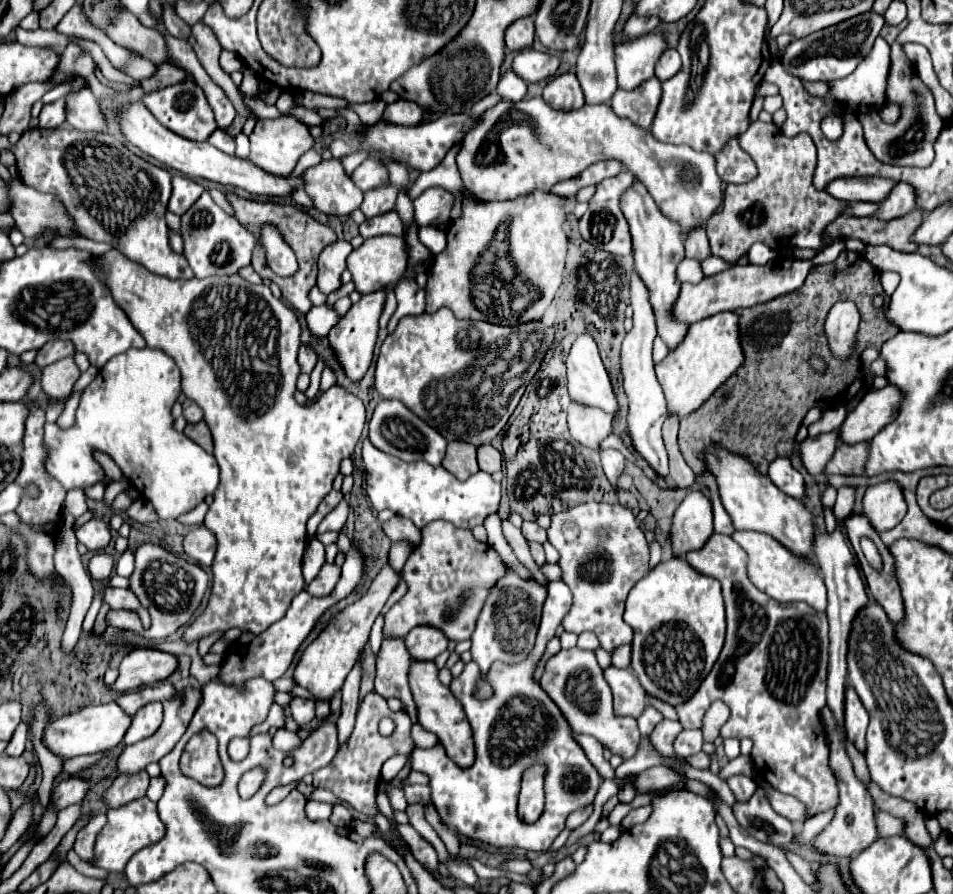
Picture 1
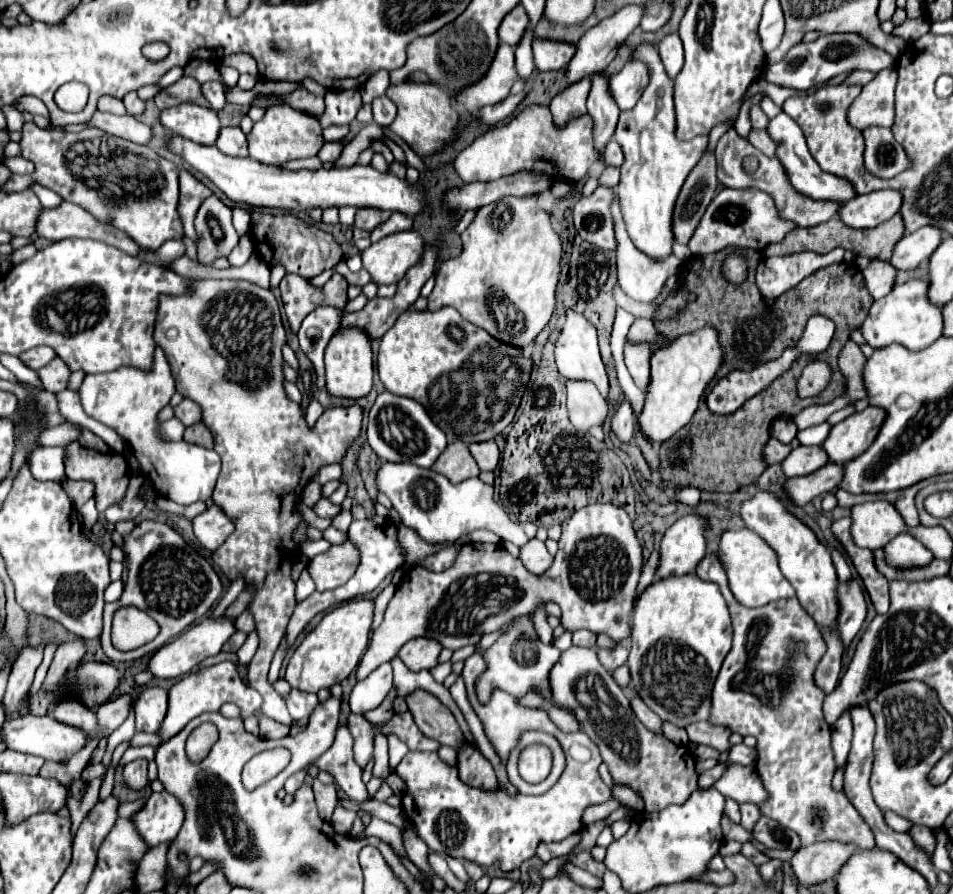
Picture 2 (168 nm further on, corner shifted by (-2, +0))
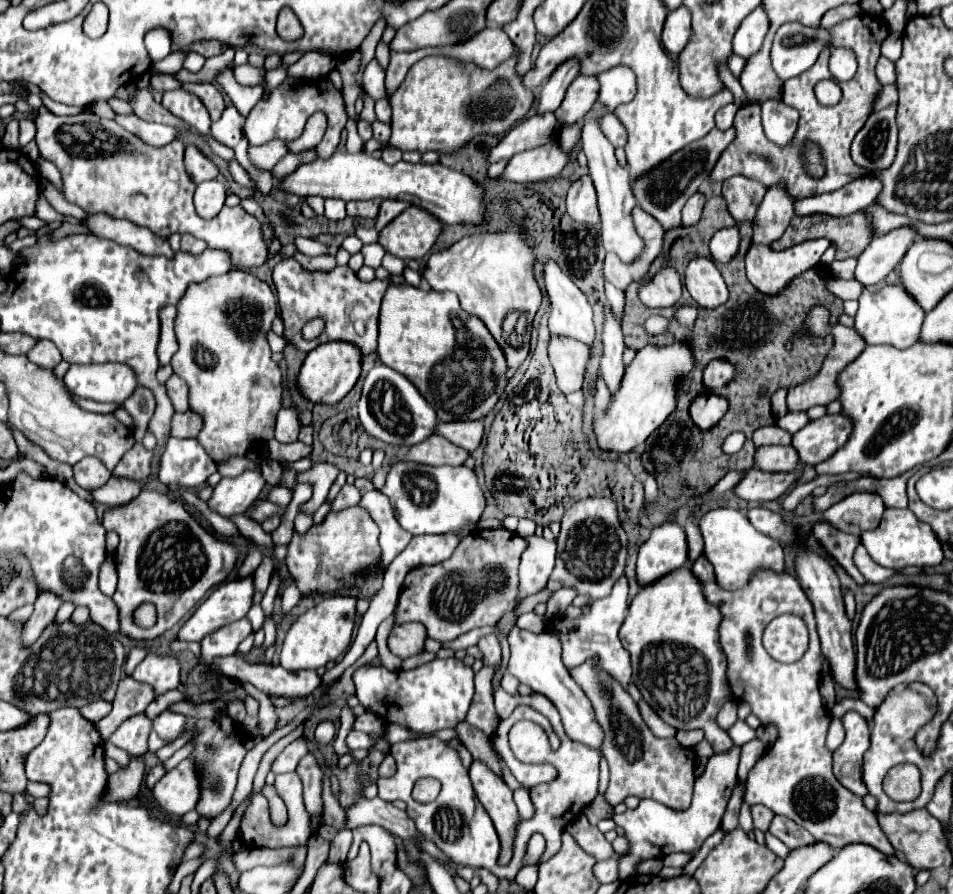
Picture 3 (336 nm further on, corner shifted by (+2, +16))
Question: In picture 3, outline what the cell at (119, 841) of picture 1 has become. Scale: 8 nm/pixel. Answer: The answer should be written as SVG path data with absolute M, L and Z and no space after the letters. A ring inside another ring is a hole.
M182 760L152 788L152 798L170 816L182 816L194 810L198 794L200 790L196 784L196 772L192 772L192 760Z

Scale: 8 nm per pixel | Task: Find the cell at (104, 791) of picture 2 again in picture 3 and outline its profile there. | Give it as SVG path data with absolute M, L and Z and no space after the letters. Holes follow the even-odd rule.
M122 678L120 684L118 684L118 692L116 692L116 698L114 698L114 708L108 716L104 716L96 728L98 728L98 734L104 742L110 740L110 736L114 734L114 730L124 722L128 720L130 716L134 714L142 714L146 710L146 706L154 700L154 692L152 688L148 688L146 684L136 684L136 680L132 678Z

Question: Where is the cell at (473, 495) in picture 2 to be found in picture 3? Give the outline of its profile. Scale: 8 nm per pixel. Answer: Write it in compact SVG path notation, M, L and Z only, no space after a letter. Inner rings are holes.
M394 462L390 466L382 492L392 500L392 508L400 526L414 536L462 532L468 522L478 522L486 508L486 498L478 484L478 476L472 468L466 466L426 466L416 462Z

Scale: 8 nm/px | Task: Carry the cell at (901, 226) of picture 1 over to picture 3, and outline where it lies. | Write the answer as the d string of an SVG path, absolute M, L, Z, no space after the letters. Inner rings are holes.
M856 212L852 216L846 218L834 218L834 216L824 216L824 214L810 214L810 216L794 216L788 230L770 244L772 250L786 250L794 244L800 244L804 240L814 240L814 238L828 238L832 244L836 244L836 258L844 260L844 258L858 258L866 246L872 242L874 238L874 228L872 228L872 220L868 218L868 214L864 212Z

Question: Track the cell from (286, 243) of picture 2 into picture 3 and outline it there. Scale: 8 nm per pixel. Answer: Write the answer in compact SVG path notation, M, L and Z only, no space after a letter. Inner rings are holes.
M294 252L292 256L296 262L300 262L304 268L310 268L310 270L328 270L332 266L336 266L336 260L334 256L330 254L322 254L322 256L306 256L302 252Z

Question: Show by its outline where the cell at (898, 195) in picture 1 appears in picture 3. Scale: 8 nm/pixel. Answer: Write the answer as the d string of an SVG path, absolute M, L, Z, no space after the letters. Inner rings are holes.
M862 176L836 192L800 198L796 202L796 214L798 216L808 216L808 214L850 216L854 212L860 212L876 204L880 192L882 192L882 182L876 176Z

